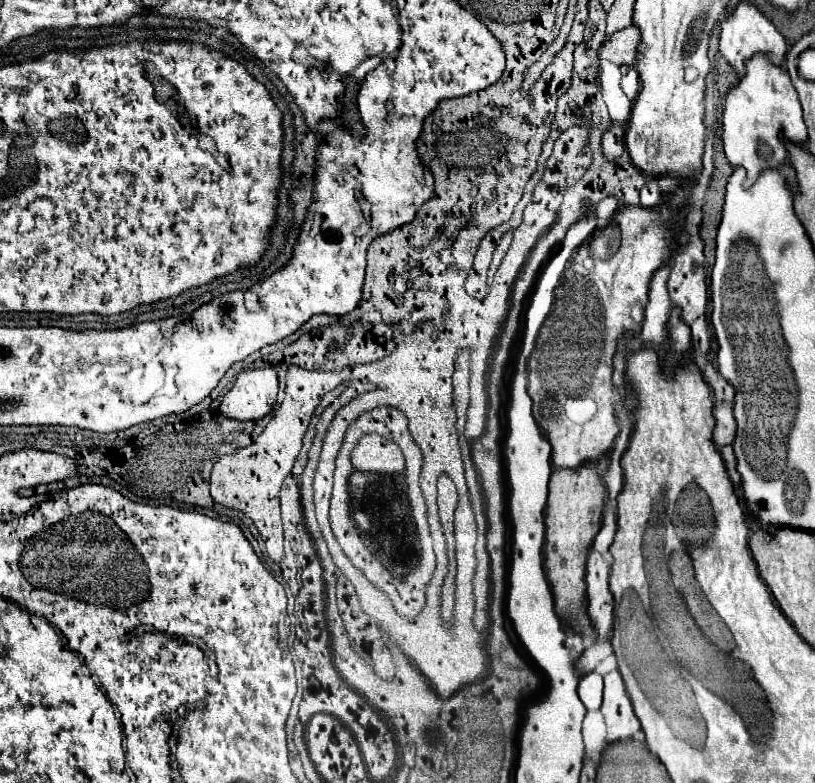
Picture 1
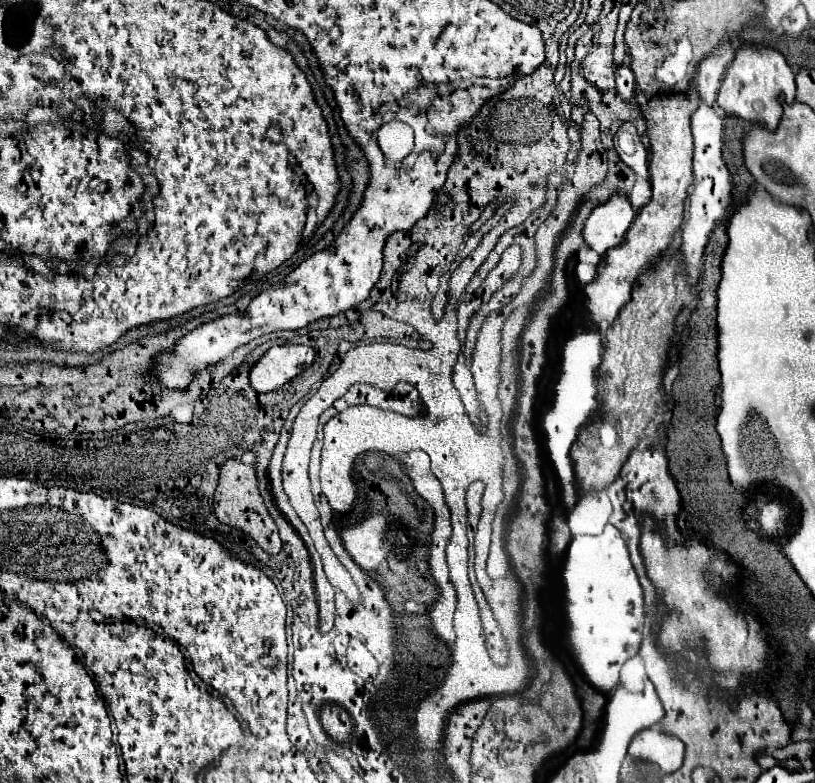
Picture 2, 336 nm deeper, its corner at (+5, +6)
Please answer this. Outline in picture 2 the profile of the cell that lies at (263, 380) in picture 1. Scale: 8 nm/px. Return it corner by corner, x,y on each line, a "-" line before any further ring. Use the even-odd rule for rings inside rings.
280,345
270,347
266,355
252,367
250,383
258,393
276,391
308,369
314,361
314,349
306,345

